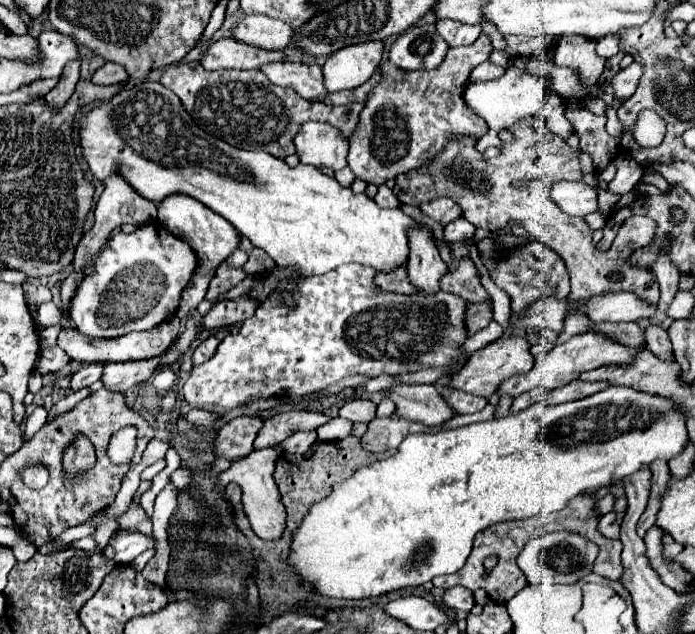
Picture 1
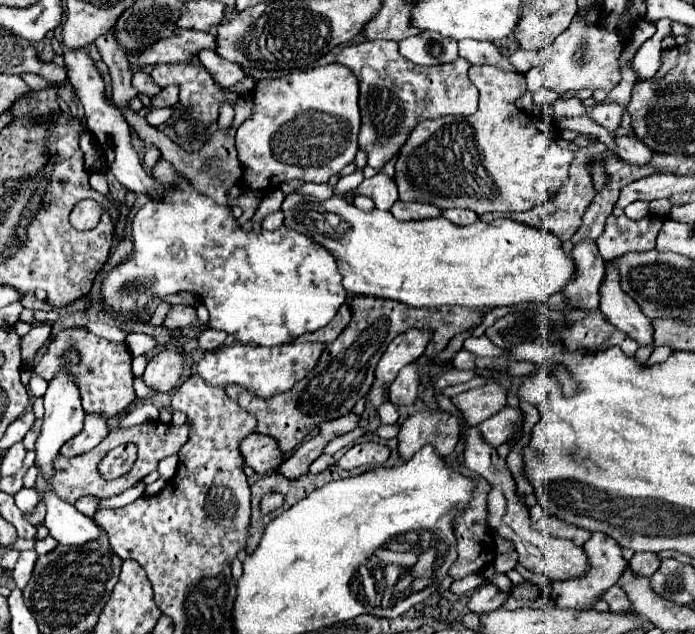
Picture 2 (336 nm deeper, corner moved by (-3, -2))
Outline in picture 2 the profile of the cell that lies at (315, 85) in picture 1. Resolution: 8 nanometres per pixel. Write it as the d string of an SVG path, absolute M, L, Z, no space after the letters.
M205 49L199 53L199 59L205 65L205 69L213 75L213 79L223 87L233 87L235 83L239 83L247 77L243 67L239 67L231 61L223 61L223 57L219 57L215 51Z

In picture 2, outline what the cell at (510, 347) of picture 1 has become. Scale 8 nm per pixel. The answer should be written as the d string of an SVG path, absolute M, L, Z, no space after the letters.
M445 409L421 411L405 419L399 431L399 453L403 459L413 457L425 443L437 447L439 455L449 457L459 443L459 425L461 419Z

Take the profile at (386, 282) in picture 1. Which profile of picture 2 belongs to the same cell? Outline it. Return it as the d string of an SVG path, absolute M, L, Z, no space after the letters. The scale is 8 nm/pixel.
M347 303L341 305L339 313L323 327L317 329L315 333L305 333L303 337L299 337L299 341L321 341L321 343L331 343L335 341L335 337L339 337L339 333L349 325L351 321L351 307Z

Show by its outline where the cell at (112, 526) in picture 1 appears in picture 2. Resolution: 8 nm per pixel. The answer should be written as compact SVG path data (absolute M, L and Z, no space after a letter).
M50 535L42 540L38 540L35 544L35 550L38 555L43 555L51 552L58 546L58 542Z

